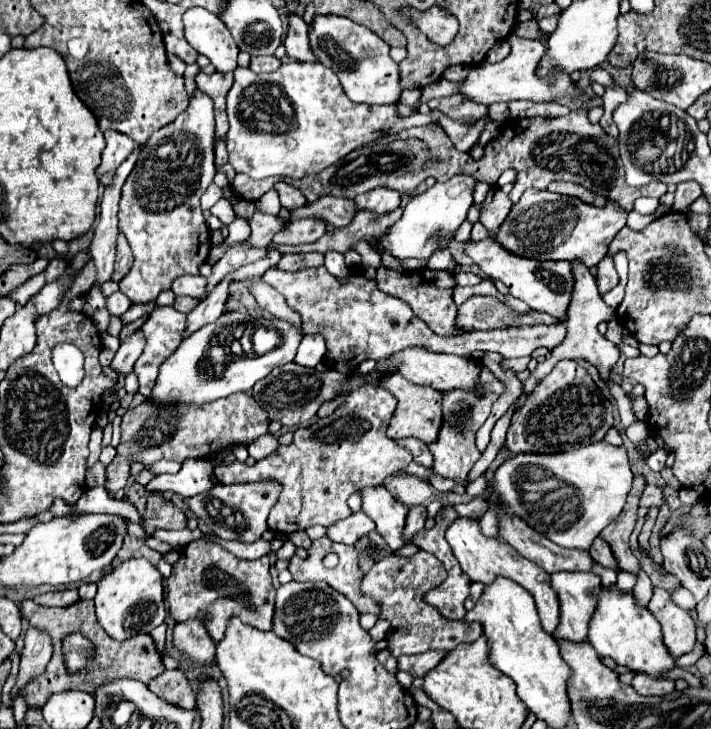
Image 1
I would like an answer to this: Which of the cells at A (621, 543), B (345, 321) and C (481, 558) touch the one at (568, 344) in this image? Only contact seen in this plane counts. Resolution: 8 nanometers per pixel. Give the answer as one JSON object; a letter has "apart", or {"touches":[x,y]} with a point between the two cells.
{"A":"apart","B":{"touches":[563,338]},"C":"apart"}

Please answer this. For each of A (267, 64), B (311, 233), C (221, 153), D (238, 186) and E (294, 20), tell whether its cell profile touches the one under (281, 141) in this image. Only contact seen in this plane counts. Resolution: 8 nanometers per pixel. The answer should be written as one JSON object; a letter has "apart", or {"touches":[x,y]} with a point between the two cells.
{"A":{"touches":[257,72]},"B":"apart","C":{"touches":[226,149]},"D":{"touches":[250,176]},"E":{"touches":[303,61]}}

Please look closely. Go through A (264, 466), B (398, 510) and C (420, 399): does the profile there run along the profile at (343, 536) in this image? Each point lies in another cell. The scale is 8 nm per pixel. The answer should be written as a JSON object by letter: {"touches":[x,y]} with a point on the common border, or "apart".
{"A":{"touches":[340,519]},"B":{"touches":[370,518]},"C":"apart"}

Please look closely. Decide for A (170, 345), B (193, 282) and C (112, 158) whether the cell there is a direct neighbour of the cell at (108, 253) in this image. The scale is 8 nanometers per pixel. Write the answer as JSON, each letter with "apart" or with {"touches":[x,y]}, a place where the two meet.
{"A":"apart","B":"apart","C":{"touches":[125,158]}}

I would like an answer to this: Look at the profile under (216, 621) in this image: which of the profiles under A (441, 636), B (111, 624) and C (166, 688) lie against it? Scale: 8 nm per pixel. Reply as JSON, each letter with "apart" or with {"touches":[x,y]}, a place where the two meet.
{"A":"apart","B":{"touches":[164,600]},"C":"apart"}

